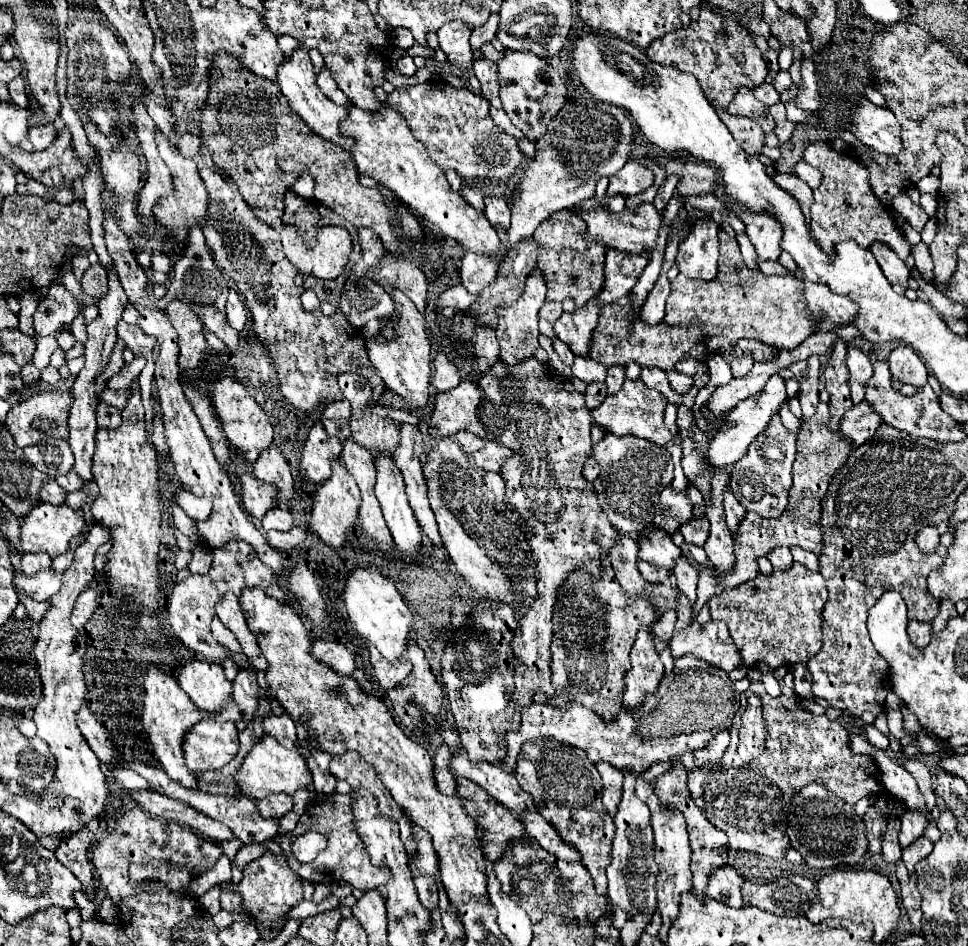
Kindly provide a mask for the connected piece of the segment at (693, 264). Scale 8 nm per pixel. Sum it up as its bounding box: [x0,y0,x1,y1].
[676,220,719,280]

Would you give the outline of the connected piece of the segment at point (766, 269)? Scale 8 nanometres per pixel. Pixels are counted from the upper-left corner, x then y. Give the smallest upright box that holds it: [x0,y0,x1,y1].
[758,258,792,276]

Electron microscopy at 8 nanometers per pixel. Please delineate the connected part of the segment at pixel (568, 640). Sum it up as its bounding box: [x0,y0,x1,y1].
[552,556,654,720]

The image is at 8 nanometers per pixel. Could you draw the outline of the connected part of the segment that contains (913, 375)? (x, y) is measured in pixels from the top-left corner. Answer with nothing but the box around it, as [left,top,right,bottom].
[888,346,928,388]

